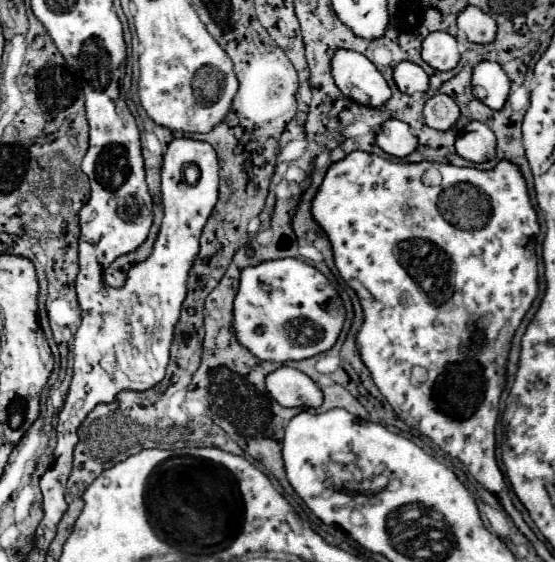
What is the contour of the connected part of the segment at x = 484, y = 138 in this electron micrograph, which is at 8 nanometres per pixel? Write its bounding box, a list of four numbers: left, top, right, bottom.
[455,122,497,164]

